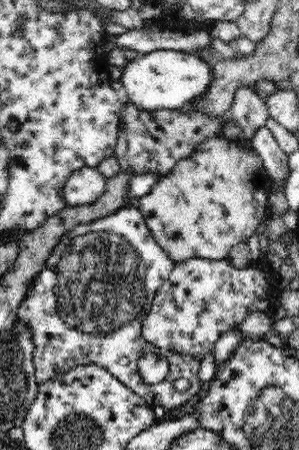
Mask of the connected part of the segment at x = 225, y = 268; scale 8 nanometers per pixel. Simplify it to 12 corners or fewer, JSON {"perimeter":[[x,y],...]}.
{"perimeter":[[224,260],[175,263],[142,324],[157,348],[201,360],[271,310]]}

